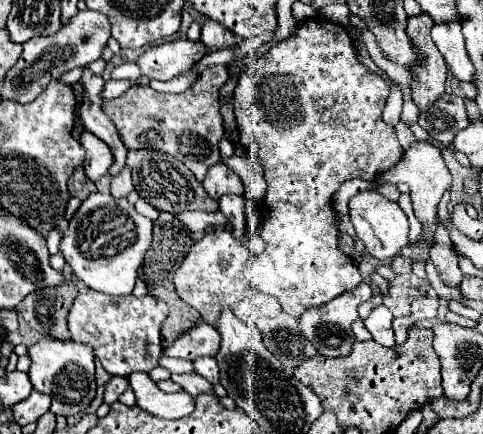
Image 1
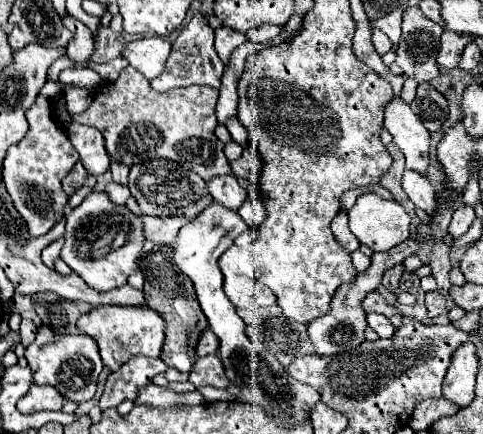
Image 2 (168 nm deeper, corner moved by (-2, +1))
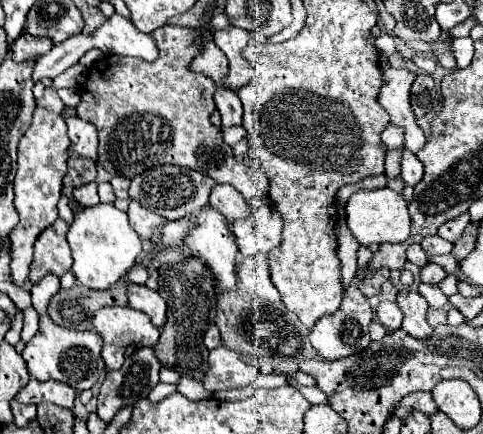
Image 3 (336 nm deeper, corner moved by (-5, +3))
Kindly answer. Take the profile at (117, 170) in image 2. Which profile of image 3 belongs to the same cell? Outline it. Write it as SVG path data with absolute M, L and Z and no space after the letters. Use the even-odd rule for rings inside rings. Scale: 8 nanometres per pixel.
M114 177L112 181L110 181L110 185L112 185L112 189L114 189L114 195L118 197L118 199L128 199L128 187L130 187L130 179L128 177Z

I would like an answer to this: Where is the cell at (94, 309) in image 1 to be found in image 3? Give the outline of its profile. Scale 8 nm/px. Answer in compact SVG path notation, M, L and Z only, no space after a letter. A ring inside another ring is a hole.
M104 307L96 313L96 333L104 339L102 359L108 369L118 369L124 363L124 353L132 343L154 347L160 329L150 323L150 317L130 307Z

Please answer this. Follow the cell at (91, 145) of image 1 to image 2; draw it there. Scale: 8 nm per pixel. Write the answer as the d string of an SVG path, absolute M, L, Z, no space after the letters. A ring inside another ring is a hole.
M71 123L71 127L67 129L67 135L73 147L77 149L87 173L91 173L93 177L99 177L109 169L111 157L107 157L103 135L95 127Z

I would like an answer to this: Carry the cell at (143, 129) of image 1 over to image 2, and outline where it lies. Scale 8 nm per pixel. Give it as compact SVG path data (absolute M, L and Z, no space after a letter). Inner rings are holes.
M127 67L115 83L107 83L103 89L99 89L95 93L89 109L83 111L81 115L75 115L73 121L81 123L81 125L97 127L105 137L105 147L107 147L107 153L111 155L111 159L121 161L127 167L131 167L133 163L141 163L141 157L163 157L163 159L177 161L179 165L195 171L201 179L209 181L211 177L231 173L229 161L223 155L223 143L213 133L215 127L219 125L219 121L215 117L217 97L219 97L219 91L215 91L213 87L207 87L207 85L191 85L191 87L183 87L183 89L157 93L157 91L151 91L149 81L143 75L139 75L139 71Z

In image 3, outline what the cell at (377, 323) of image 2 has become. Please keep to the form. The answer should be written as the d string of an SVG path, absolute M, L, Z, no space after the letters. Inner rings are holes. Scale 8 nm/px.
M382 301L376 307L376 315L380 325L386 329L400 329L402 325L402 311L394 301Z

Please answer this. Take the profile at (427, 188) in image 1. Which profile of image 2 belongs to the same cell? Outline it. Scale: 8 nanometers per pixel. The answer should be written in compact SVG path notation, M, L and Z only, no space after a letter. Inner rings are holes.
M391 99L385 107L385 127L393 135L393 143L407 159L405 169L427 175L431 135L403 99Z

